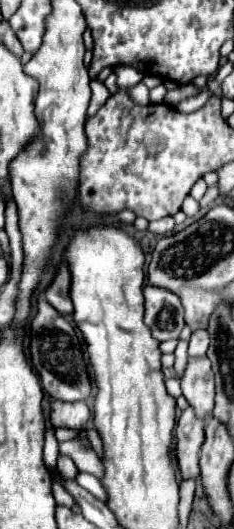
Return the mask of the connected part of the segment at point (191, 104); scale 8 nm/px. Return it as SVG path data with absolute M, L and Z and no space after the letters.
M205 89L205 91L201 91L197 97L191 97L191 99L187 99L187 101L181 101L181 103L177 105L177 109L179 109L181 113L193 113L193 111L201 109L201 107L211 99L211 95L213 95L213 91Z

